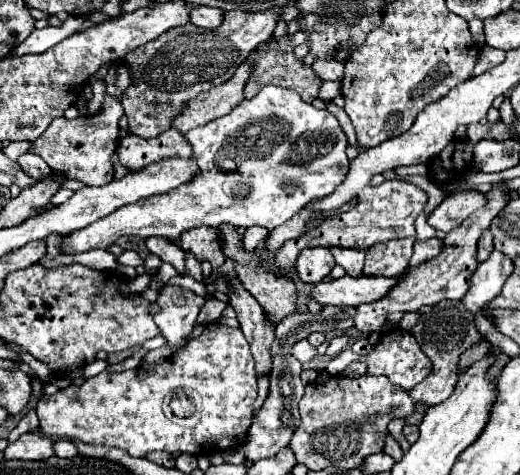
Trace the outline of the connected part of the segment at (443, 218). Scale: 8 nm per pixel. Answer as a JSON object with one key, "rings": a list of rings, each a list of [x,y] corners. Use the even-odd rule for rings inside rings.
{"rings":[[[478,191],[452,193],[428,215],[428,225],[448,233],[454,227],[458,227],[468,215],[480,209],[484,203],[486,203],[484,193],[478,193]]]}

